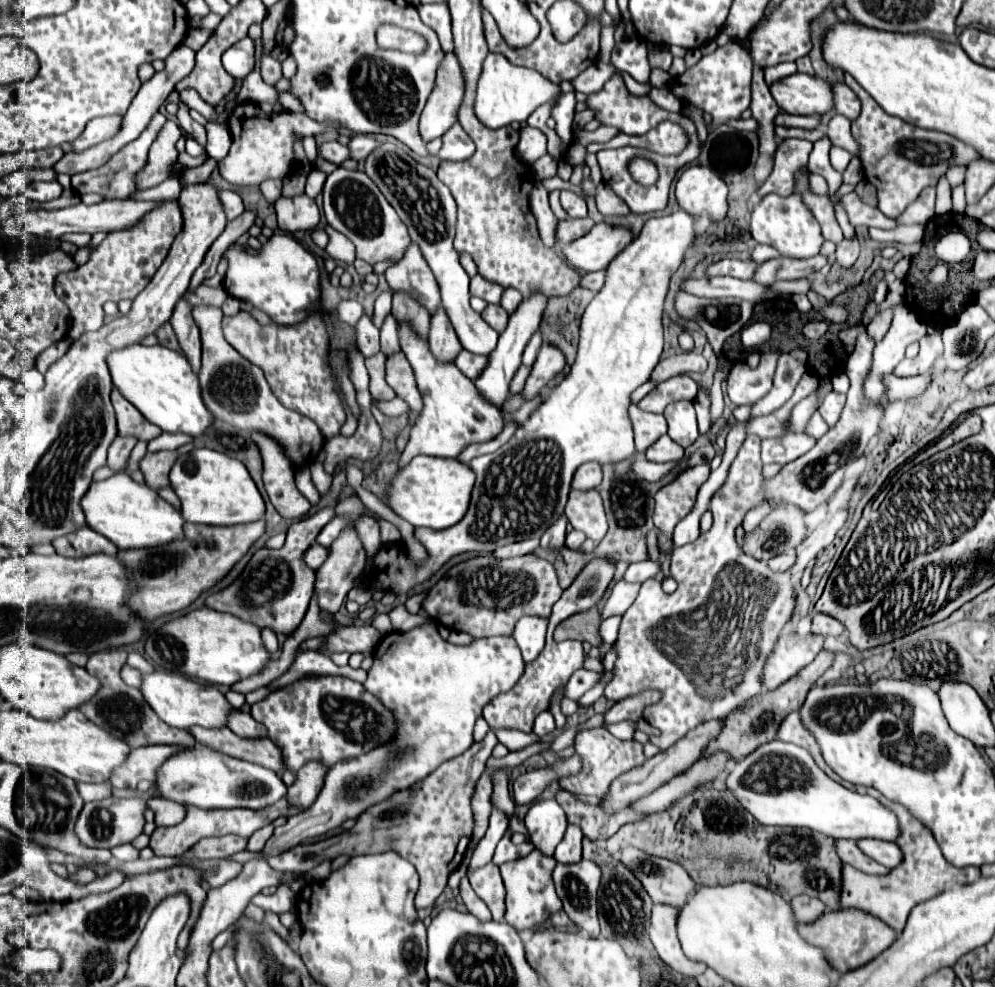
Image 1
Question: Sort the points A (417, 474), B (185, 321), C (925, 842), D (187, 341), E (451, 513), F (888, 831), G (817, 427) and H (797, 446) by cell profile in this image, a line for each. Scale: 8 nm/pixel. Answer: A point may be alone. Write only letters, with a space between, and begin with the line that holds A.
A E
B D
C
F
G
H

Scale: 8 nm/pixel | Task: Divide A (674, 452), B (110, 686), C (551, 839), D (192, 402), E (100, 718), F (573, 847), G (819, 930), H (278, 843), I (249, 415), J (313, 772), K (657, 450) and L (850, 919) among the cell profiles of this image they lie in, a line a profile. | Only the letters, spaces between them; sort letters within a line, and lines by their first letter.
A K
B E
C
D
F
G L
H
I
J

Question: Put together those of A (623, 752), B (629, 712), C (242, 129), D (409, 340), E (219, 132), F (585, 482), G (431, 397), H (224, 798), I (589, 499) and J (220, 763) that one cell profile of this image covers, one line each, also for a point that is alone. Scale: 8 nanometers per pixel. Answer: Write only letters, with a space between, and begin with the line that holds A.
A
B
C
D G
E
F
H J
I

